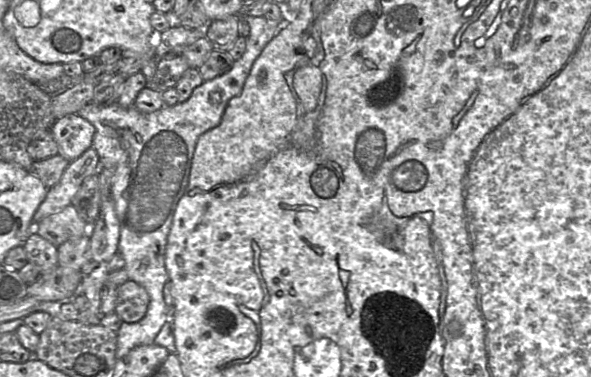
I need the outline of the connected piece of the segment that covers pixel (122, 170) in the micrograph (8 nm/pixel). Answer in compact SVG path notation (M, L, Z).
M264 16L244 17L250 26L250 34L242 56L226 73L203 81L193 89L186 101L151 113L143 113L135 106L125 108L117 102L107 106L90 102L77 112L95 127L92 146L101 165L113 172L111 197L119 220L118 252L125 260L124 269L129 280L143 286L150 298L145 316L134 323L123 321L116 332L117 359L137 346L153 343L174 353L170 310L163 297L163 287L169 280L165 251L177 205L189 183L195 146L200 135L219 125L228 101L242 91L254 61L278 33L280 21L267 20Z

